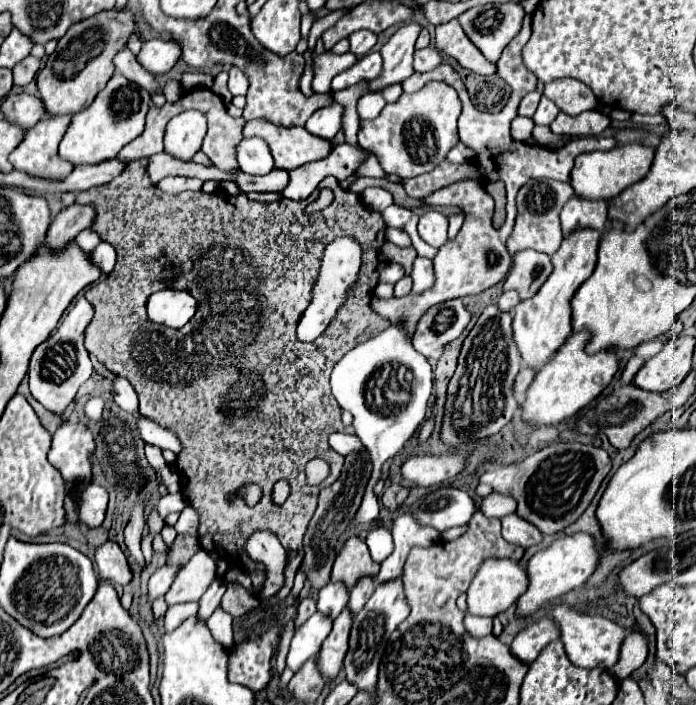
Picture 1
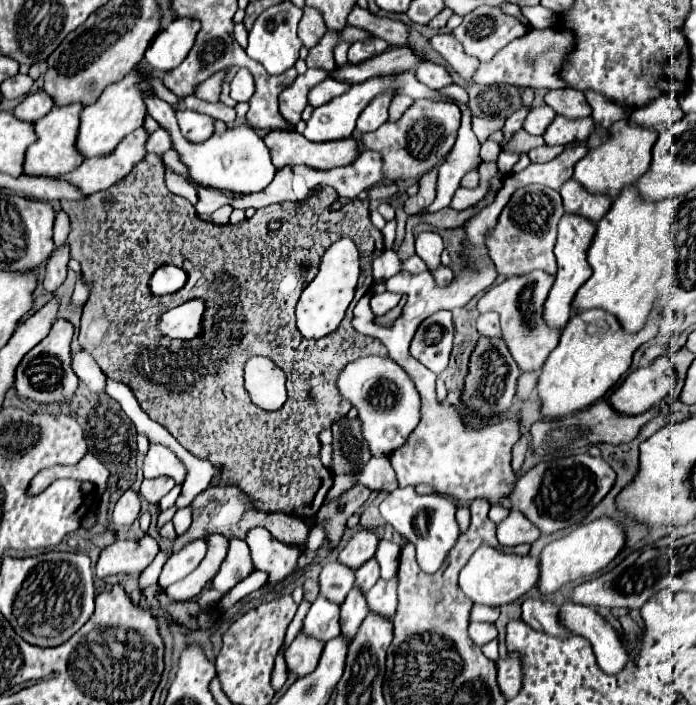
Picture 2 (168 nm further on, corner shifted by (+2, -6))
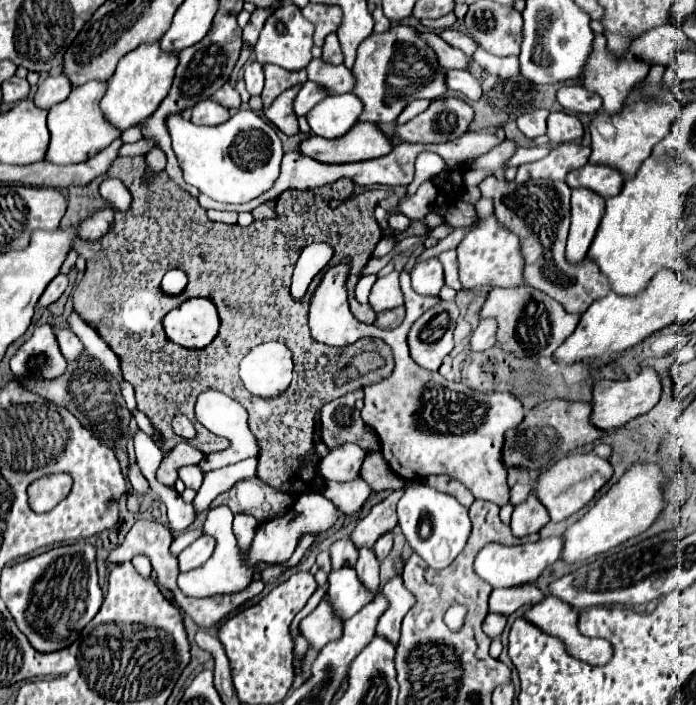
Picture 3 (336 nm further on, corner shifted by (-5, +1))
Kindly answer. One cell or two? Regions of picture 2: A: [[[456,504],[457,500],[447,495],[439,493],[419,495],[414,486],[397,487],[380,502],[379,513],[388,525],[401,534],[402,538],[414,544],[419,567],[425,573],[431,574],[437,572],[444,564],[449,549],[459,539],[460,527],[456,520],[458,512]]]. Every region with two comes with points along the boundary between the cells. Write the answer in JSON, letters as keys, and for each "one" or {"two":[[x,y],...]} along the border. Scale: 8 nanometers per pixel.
{"A":"one"}

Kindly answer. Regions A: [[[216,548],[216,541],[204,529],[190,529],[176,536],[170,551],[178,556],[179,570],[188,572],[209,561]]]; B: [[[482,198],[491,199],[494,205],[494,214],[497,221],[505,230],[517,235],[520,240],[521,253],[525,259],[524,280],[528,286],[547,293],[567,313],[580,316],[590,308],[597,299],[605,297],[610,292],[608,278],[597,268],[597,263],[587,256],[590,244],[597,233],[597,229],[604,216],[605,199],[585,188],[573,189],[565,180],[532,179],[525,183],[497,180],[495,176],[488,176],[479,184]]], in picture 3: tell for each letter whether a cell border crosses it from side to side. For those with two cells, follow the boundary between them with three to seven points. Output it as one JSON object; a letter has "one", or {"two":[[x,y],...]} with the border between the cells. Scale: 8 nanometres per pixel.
{"A":{"two":[[205,534],[202,534],[188,544],[178,555]]},"B":{"two":[[571,190],[570,221],[564,242],[564,253],[569,262],[577,262],[587,256]]}}

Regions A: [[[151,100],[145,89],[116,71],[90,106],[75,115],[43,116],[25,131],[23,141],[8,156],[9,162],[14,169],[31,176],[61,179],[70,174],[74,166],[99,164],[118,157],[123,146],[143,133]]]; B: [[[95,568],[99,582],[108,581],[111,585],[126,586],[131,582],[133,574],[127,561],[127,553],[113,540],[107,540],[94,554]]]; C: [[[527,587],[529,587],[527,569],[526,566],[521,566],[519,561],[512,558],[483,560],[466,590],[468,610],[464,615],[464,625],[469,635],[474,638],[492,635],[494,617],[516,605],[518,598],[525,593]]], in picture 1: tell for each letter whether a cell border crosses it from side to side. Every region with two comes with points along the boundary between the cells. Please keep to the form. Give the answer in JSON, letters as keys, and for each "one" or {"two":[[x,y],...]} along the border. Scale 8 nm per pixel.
{"A":{"two":[[72,115],[58,143],[57,153],[62,159],[66,159],[74,165]]},"B":"one","C":{"two":[[467,613],[480,616],[493,617]]}}

